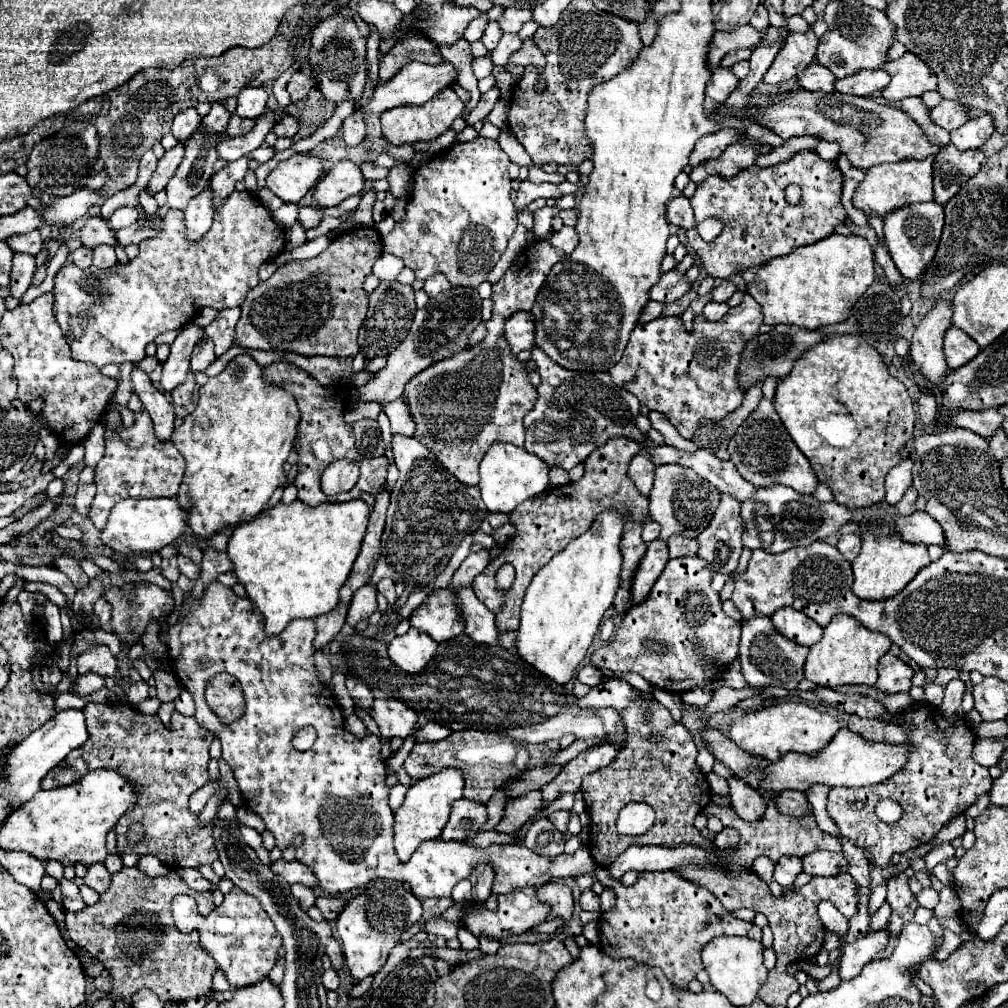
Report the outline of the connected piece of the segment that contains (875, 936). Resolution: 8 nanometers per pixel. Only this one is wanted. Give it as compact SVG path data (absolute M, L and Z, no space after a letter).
M889 922L873 932L871 936L863 936L851 944L845 946L845 952L841 956L841 964L839 964L839 972L841 972L841 980L851 980L855 978L861 968L873 960L881 950L885 950L889 946Z

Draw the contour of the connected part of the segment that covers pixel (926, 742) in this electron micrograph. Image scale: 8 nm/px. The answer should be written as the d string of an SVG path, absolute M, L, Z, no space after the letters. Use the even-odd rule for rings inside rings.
M925 704L921 708L909 708L899 720L883 722L877 718L859 718L857 714L849 718L849 730L861 734L865 740L885 740L891 744L901 744L911 740L915 750L909 756L907 766L891 776L887 782L845 788L837 786L829 792L829 816L837 822L843 836L847 836L857 848L871 848L871 864L889 866L895 852L907 852L917 848L937 836L937 832L955 816L963 814L975 800L991 790L989 770L975 764L973 760L973 730L967 722L957 722L951 726L937 708ZM891 798L903 808L901 818L895 824L881 824L875 816L875 806L879 800ZM863 800L865 808L853 808L853 802Z

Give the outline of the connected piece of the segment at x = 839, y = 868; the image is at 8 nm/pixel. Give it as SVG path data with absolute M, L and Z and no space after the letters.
M813 852L811 856L803 856L803 870L811 876L837 876L847 872L849 862L843 854L835 852Z

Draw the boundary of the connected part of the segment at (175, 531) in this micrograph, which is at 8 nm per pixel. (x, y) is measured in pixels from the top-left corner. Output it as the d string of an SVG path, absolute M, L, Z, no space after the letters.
M175 498L167 500L121 500L111 508L105 528L101 530L101 542L119 554L131 552L159 552L167 544L175 540L175 536L183 534L187 528L187 514L177 504Z

